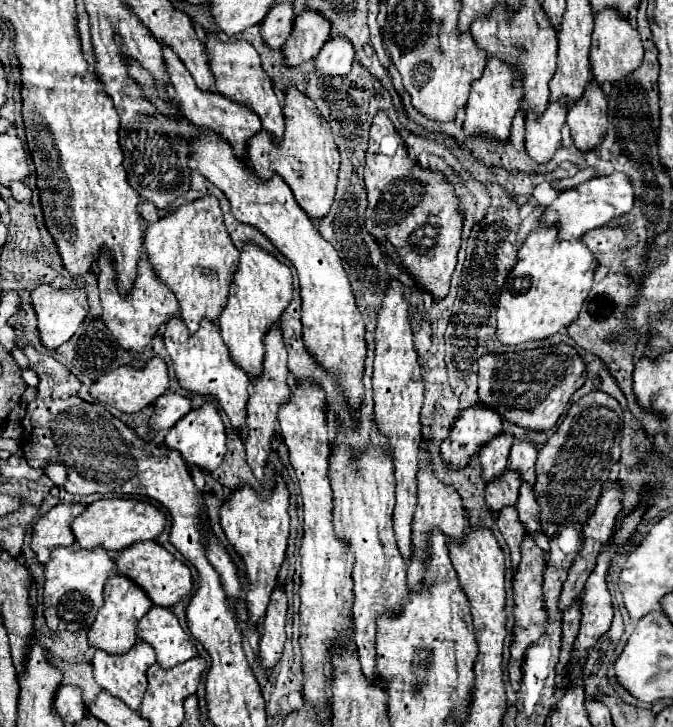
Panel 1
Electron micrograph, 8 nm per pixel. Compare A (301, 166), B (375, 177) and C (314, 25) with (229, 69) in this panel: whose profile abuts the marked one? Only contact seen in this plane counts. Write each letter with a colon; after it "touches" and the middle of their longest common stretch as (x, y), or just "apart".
A: touches (283, 128)
B: apart
C: apart

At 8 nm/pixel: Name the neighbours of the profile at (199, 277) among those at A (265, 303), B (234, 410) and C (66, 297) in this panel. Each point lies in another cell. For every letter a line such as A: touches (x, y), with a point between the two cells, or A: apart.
A: touches (229, 283)
B: touches (199, 323)
C: apart

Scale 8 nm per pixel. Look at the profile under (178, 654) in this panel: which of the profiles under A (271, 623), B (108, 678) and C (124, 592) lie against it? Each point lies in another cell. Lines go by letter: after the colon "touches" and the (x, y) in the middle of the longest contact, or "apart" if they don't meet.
A: apart
B: touches (151, 646)
C: touches (140, 619)

